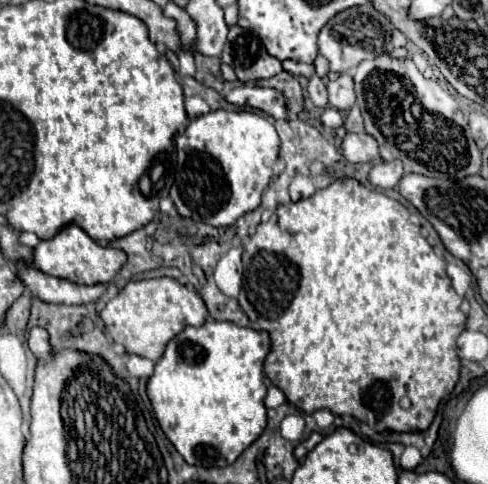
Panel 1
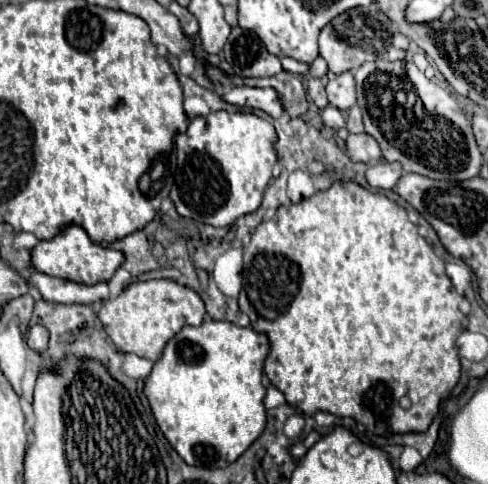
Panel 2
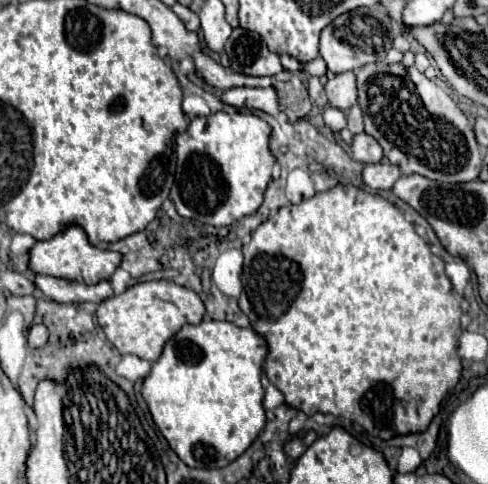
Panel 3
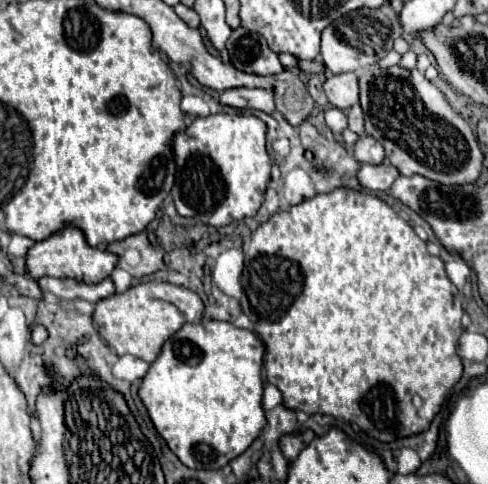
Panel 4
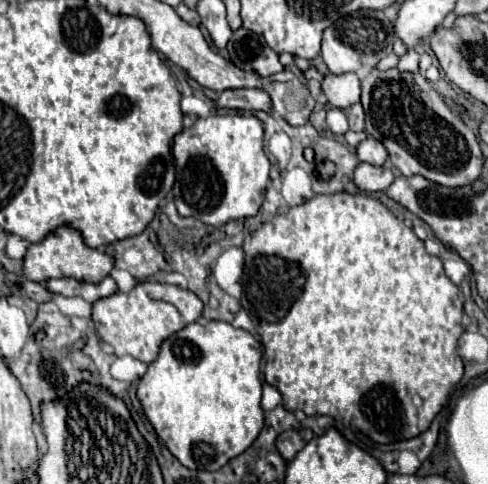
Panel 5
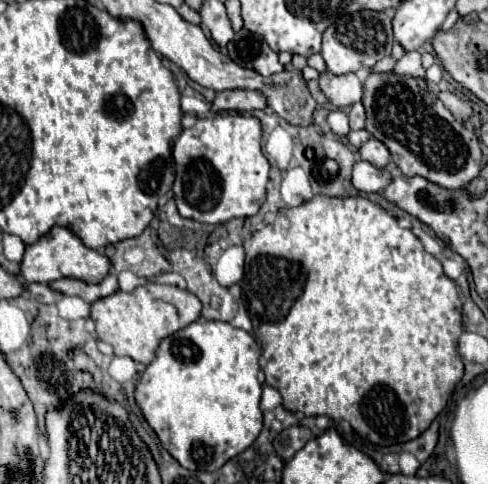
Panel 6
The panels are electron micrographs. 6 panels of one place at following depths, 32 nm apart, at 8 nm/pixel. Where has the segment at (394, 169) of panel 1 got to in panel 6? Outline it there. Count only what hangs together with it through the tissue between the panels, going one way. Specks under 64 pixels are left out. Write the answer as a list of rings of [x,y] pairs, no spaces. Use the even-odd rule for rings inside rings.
[[[358,160],[352,170],[352,184],[360,192],[380,192],[392,180],[392,174],[386,168],[376,168],[364,160]]]

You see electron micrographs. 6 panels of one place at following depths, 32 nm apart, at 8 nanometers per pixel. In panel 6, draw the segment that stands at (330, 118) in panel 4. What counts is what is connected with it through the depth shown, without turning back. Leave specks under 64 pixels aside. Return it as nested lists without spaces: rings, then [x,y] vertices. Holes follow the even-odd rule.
[[[332,110],[328,114],[328,126],[338,136],[346,136],[350,132],[350,128],[348,128],[348,116],[342,110]]]

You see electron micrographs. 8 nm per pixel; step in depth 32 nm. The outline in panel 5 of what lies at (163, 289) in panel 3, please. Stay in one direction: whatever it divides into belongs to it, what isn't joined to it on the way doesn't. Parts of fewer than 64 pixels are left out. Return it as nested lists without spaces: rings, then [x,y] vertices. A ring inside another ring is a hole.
[[[140,282],[130,292],[116,292],[94,302],[92,310],[92,320],[98,336],[114,348],[116,356],[130,354],[146,364],[156,360],[160,344],[168,336],[172,336],[186,324],[200,320],[200,316],[202,300],[194,292],[160,282]]]

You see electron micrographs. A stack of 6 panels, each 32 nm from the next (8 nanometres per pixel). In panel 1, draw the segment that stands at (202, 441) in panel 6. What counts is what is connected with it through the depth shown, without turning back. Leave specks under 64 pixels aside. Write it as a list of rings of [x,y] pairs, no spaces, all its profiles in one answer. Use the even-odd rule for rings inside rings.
[[[208,320],[204,326],[200,328],[194,328],[194,326],[186,326],[184,332],[180,332],[176,338],[172,338],[162,354],[162,358],[156,362],[156,370],[152,374],[152,378],[148,380],[148,386],[146,386],[146,392],[148,392],[148,398],[154,406],[154,412],[156,412],[156,418],[160,422],[160,428],[164,430],[164,434],[168,436],[168,440],[176,446],[176,450],[184,456],[184,460],[188,464],[196,464],[196,466],[218,466],[218,468],[224,468],[224,466],[230,466],[266,428],[266,406],[264,406],[264,398],[266,398],[266,386],[264,386],[264,372],[262,372],[262,364],[264,364],[264,358],[266,354],[270,352],[270,338],[268,338],[268,332],[264,330],[254,330],[254,328],[242,328],[234,322],[216,322],[216,320]]]

